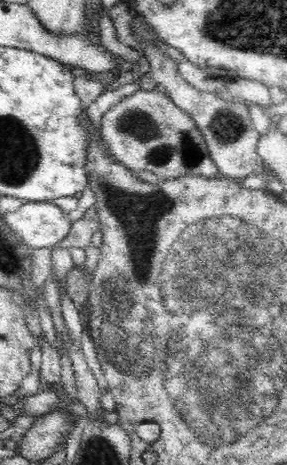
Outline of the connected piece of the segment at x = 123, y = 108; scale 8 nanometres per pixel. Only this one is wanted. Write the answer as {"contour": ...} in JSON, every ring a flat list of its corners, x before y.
{"contour":[[138,90,111,106,102,115,100,135,107,144,107,154,137,174,151,172,161,181,181,176,219,176,195,122,169,96,157,90]]}

